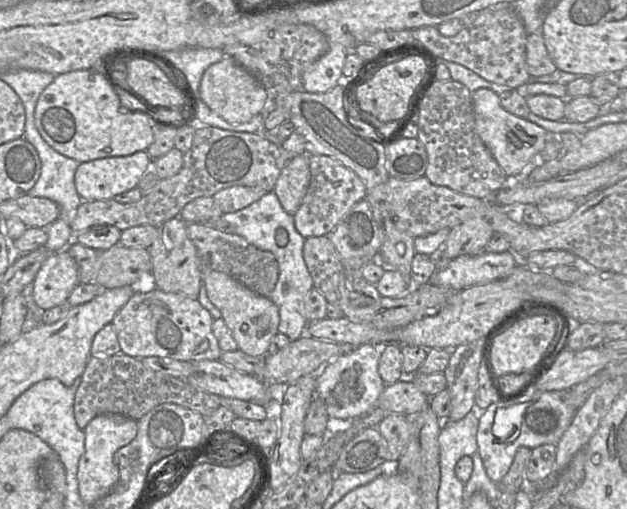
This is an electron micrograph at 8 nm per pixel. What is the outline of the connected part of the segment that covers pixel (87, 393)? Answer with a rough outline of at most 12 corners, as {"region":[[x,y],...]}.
{"region":[[122,353],[90,357],[75,393],[80,429],[173,403],[210,416],[220,397]]}

